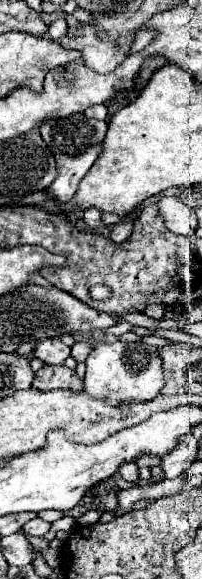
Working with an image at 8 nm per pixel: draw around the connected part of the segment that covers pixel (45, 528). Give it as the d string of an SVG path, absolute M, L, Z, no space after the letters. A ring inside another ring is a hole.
M30 519L24 527L22 527L22 531L28 535L28 537L32 537L32 535L38 535L38 537L42 537L42 535L46 535L48 531L50 531L50 523L46 523L46 521L42 521L42 519Z

